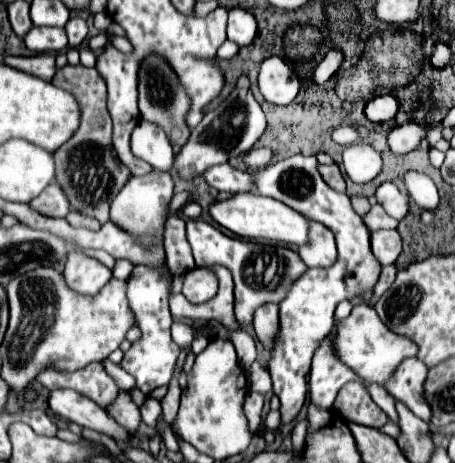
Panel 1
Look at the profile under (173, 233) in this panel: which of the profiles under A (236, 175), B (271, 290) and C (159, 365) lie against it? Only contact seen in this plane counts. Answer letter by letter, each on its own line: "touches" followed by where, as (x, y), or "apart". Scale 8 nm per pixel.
A: apart
B: touches (188, 244)
C: touches (168, 268)

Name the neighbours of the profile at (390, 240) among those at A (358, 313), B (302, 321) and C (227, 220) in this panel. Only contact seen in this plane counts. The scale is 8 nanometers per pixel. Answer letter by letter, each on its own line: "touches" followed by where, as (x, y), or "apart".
A: apart
B: touches (371, 251)
C: apart

